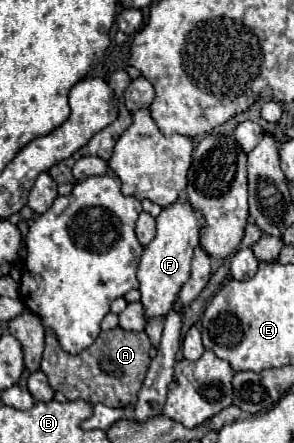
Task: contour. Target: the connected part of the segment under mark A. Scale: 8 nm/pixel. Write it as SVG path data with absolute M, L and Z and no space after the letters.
M120 327L112 331L102 331L92 347L70 355L62 351L54 331L46 331L46 349L42 357L42 371L46 373L54 391L66 395L66 399L82 399L86 403L104 403L106 407L134 407L138 391L144 383L150 365L150 341L144 331L122 331Z

